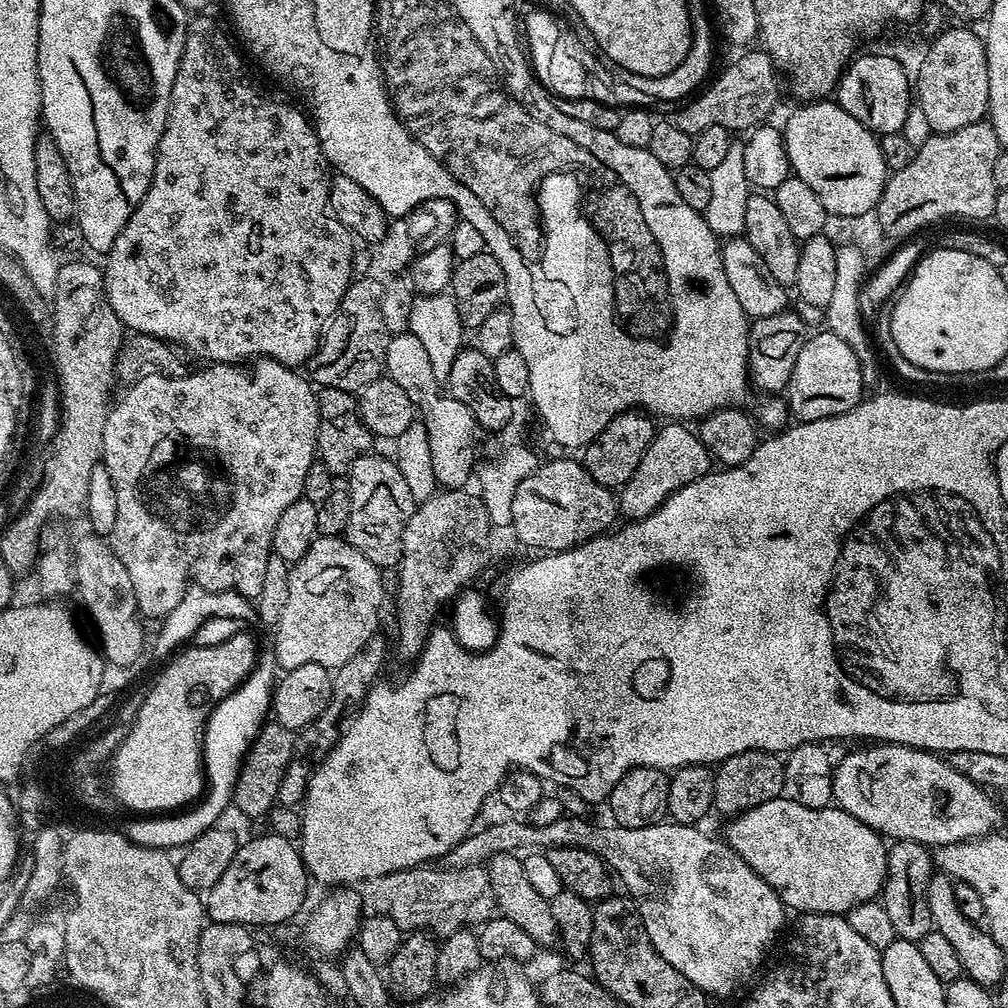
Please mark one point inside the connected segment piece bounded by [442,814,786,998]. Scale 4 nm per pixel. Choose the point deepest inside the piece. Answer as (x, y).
(707, 912)

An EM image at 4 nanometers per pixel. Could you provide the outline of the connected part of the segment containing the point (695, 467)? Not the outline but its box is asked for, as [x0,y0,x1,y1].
[618,422,714,521]

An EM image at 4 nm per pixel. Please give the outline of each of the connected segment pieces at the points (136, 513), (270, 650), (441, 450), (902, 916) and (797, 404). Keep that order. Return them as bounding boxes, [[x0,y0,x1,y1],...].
[[102,358,320,622],[126,642,278,850],[384,331,478,490],[882,840,934,942],[786,330,866,422]]

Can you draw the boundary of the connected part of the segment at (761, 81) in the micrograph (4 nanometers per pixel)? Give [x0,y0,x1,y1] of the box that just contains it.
[674,50,781,138]

